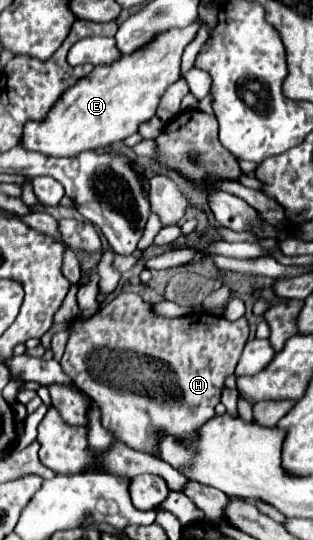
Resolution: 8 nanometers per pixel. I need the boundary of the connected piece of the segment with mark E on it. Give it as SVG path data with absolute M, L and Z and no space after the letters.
M194 21L182 29L166 29L142 49L122 55L120 61L94 67L60 97L44 121L26 123L22 147L52 157L74 157L80 151L102 149L138 133L138 127L154 117L164 91L182 77L182 53L200 27L202 23Z

